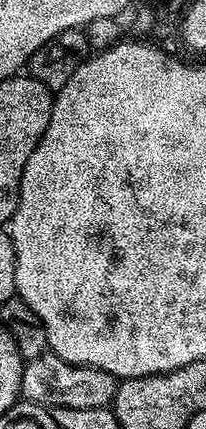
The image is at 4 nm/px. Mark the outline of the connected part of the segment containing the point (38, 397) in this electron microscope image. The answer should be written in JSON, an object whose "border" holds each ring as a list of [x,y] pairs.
{"border":[[[47,354],[25,361],[22,369],[21,395],[27,401],[51,408],[104,408],[114,403],[119,381],[99,368],[64,362],[64,358]]]}

